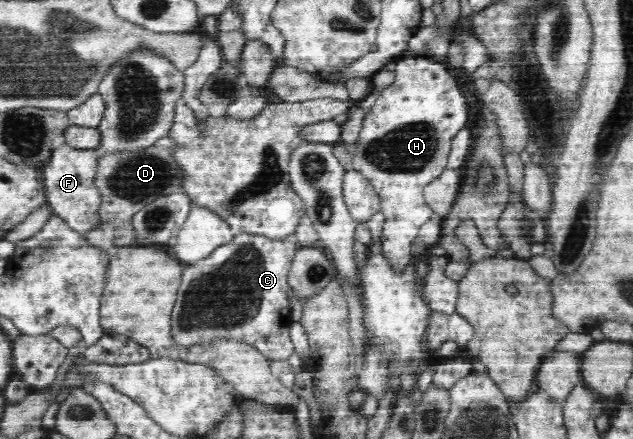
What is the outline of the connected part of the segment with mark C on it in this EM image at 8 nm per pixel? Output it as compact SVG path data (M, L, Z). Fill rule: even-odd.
M243 230L227 244L216 248L209 258L203 259L203 262L185 266L183 284L179 288L171 316L171 322L175 322L172 334L176 342L183 347L195 347L235 339L249 344L270 360L288 361L294 352L290 338L292 323L290 301L295 299L302 301L302 296L291 288L289 282L292 260L298 247L295 234L271 239L266 235L257 236Z

